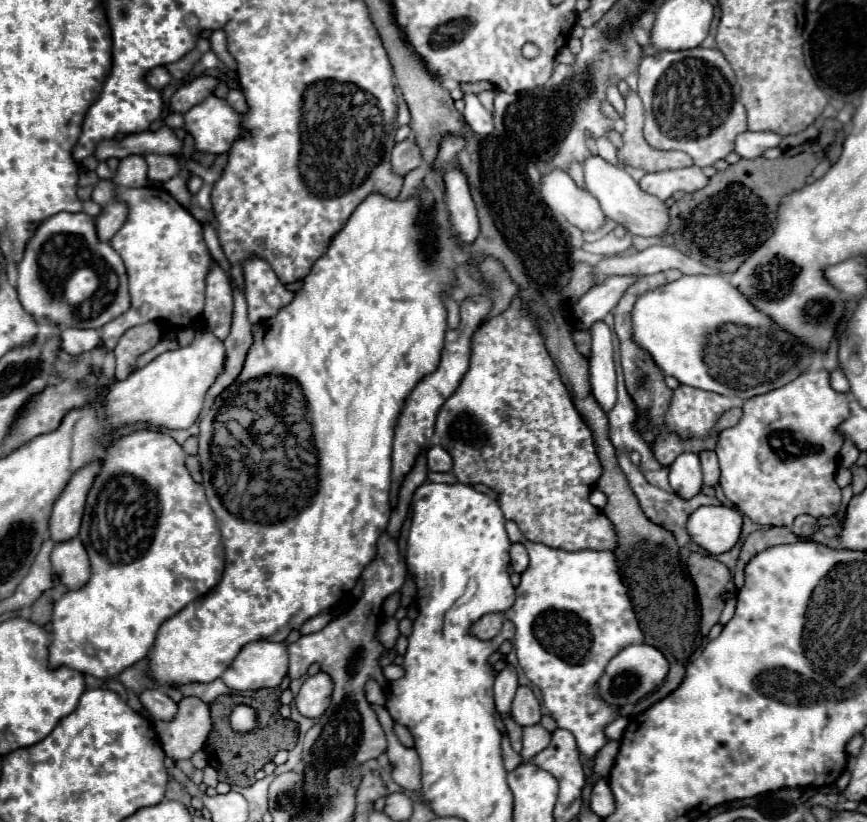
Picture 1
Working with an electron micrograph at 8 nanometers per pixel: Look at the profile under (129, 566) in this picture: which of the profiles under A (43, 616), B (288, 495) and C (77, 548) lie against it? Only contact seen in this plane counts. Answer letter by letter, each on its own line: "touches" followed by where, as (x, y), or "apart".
A: touches (52, 610)
B: touches (215, 585)
C: touches (89, 565)

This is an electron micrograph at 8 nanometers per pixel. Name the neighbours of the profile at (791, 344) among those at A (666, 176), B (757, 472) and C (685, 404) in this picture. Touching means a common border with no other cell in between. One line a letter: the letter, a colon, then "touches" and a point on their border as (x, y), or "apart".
A: apart
B: touches (777, 387)
C: touches (713, 391)

